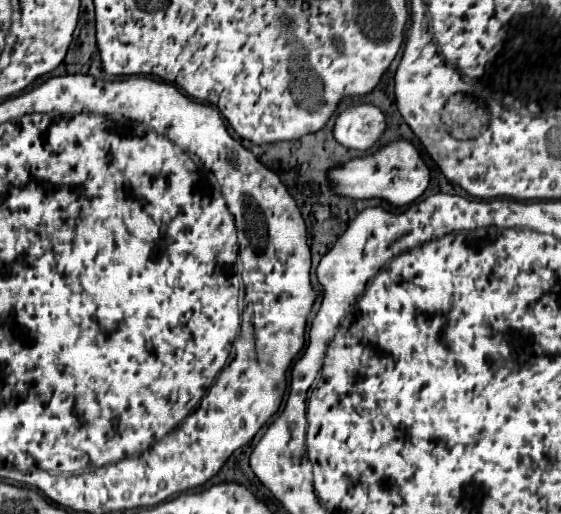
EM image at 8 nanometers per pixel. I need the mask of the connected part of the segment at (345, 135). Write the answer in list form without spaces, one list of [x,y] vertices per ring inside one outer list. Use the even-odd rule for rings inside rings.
[[[356,104],[344,108],[334,124],[334,138],[358,152],[368,152],[378,144],[386,130],[384,114],[372,104]]]

